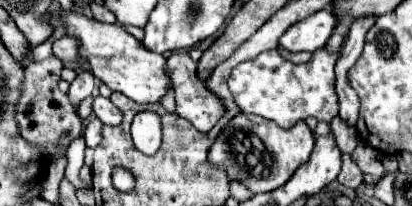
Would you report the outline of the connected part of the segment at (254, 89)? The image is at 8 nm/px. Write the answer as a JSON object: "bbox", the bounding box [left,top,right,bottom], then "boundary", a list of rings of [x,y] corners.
{"bbox":[229,49,339,129],"boundary":[[[271,49],[271,51],[261,53],[257,59],[251,59],[251,61],[237,65],[229,77],[229,91],[233,93],[235,103],[243,113],[261,115],[269,121],[275,121],[279,127],[285,127],[285,129],[293,127],[299,119],[307,119],[307,117],[315,117],[317,121],[329,123],[339,113],[337,95],[335,95],[335,73],[333,73],[337,57],[339,57],[339,53],[333,55],[333,53],[327,53],[325,49],[319,49],[313,53],[309,63],[295,65],[295,63],[283,59],[277,49]]]}

